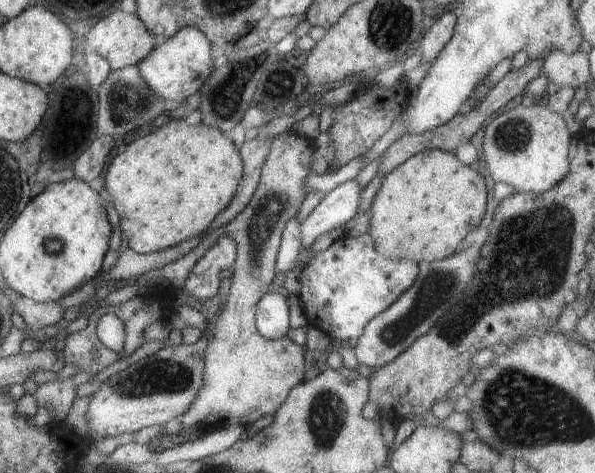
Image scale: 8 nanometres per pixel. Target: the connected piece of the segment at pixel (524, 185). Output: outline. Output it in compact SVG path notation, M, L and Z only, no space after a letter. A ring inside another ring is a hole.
M516 105L499 111L485 127L483 159L493 181L511 185L515 192L541 193L559 183L569 173L568 147L571 141L568 127L561 115L546 105L529 107Z

